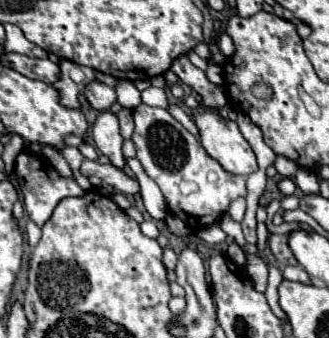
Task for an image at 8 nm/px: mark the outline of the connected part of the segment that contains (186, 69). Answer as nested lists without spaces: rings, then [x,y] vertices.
[[[187,55],[177,57],[177,59],[173,61],[173,65],[171,65],[171,71],[173,71],[183,83],[191,85],[191,87],[203,97],[203,101],[205,101],[209,107],[219,107],[221,103],[227,105],[227,99],[213,99],[217,87],[205,77],[205,73],[203,73],[201,69],[197,69],[197,67],[189,61]]]

